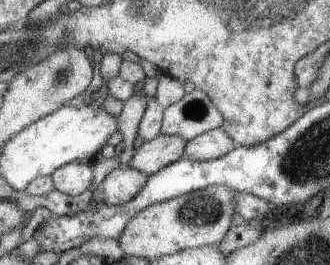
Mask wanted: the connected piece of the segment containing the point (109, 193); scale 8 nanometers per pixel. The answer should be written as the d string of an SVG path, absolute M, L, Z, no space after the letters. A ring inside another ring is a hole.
M118 167L112 169L100 183L101 203L120 206L132 200L144 188L148 175L132 167Z

